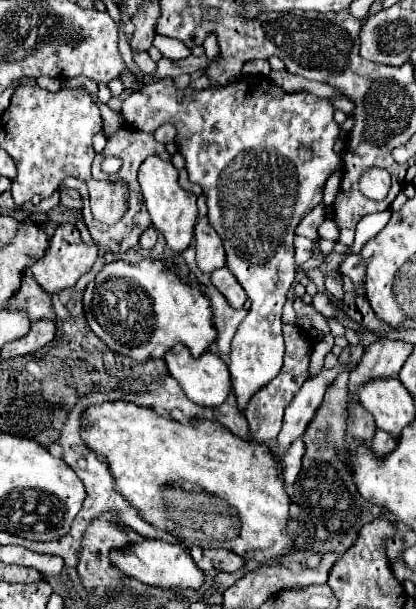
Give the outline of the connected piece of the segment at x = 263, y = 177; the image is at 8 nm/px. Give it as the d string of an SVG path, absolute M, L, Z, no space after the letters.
M162 79L132 91L122 101L120 115L126 123L134 123L140 131L148 133L154 133L154 129L164 123L172 123L178 129L176 145L186 159L188 177L190 181L200 183L202 191L208 195L208 219L224 243L226 267L234 273L252 301L248 315L234 335L230 363L238 407L244 409L250 397L262 385L272 381L282 367L284 339L280 317L286 293L296 277L294 229L302 217L322 201L324 183L340 165L340 157L332 149L340 133L338 123L334 121L334 107L328 99L310 93L286 93L268 79L242 79L228 87L208 87L202 91L190 87L178 91L172 79Z

